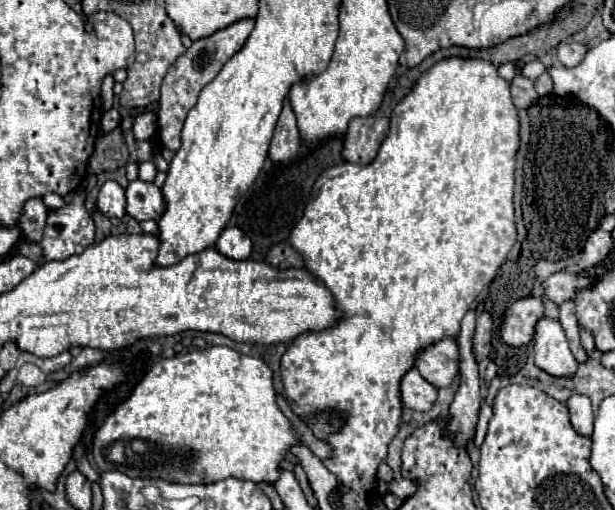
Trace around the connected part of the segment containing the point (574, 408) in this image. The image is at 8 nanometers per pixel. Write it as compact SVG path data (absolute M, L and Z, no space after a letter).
M570 395L566 401L568 413L572 427L580 435L592 435L592 423L594 423L594 413L590 407L590 399L586 395Z

